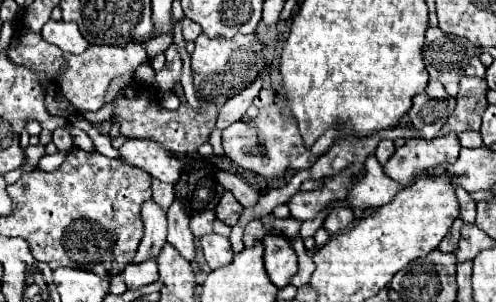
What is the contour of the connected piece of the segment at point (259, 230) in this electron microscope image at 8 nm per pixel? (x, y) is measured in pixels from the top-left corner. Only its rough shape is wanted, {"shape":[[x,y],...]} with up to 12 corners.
{"shape":[[249,221],[243,233],[245,247],[267,235],[261,221]]}

